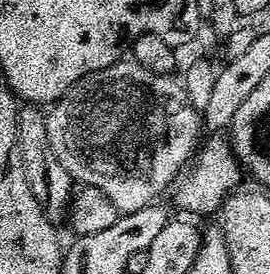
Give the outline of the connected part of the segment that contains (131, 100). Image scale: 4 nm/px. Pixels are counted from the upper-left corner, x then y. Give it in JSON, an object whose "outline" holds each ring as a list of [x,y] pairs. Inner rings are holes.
{"outline":[[[132,61],[112,63],[102,71],[92,71],[70,87],[68,93],[48,108],[45,124],[49,150],[78,184],[99,189],[124,213],[158,202],[169,182],[197,147],[197,134],[203,131],[199,111],[189,104],[188,93],[176,78],[156,75]]]}

